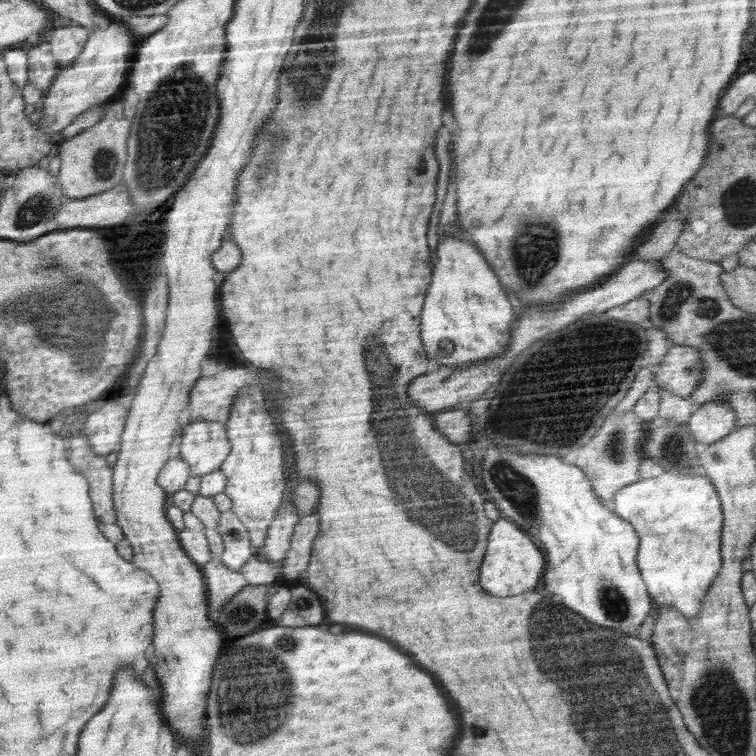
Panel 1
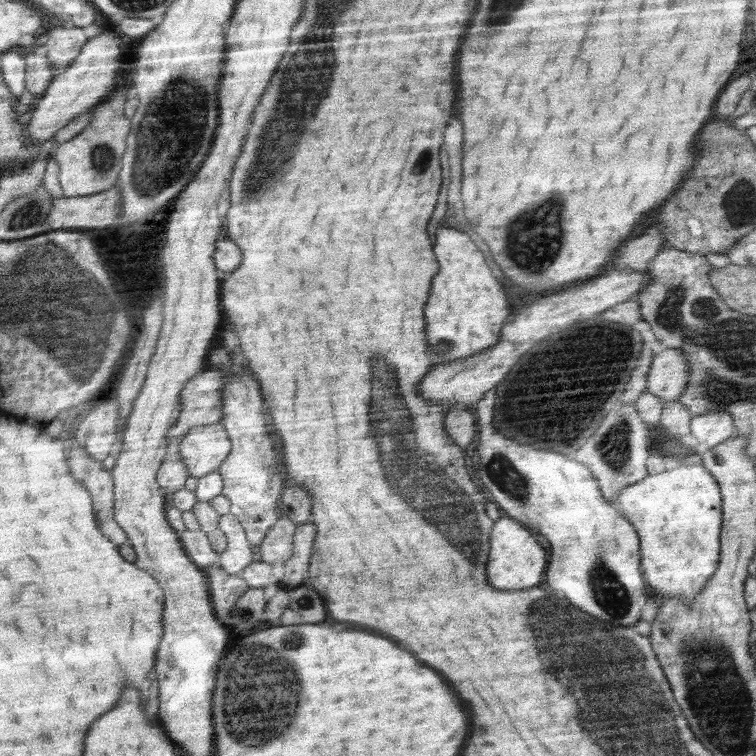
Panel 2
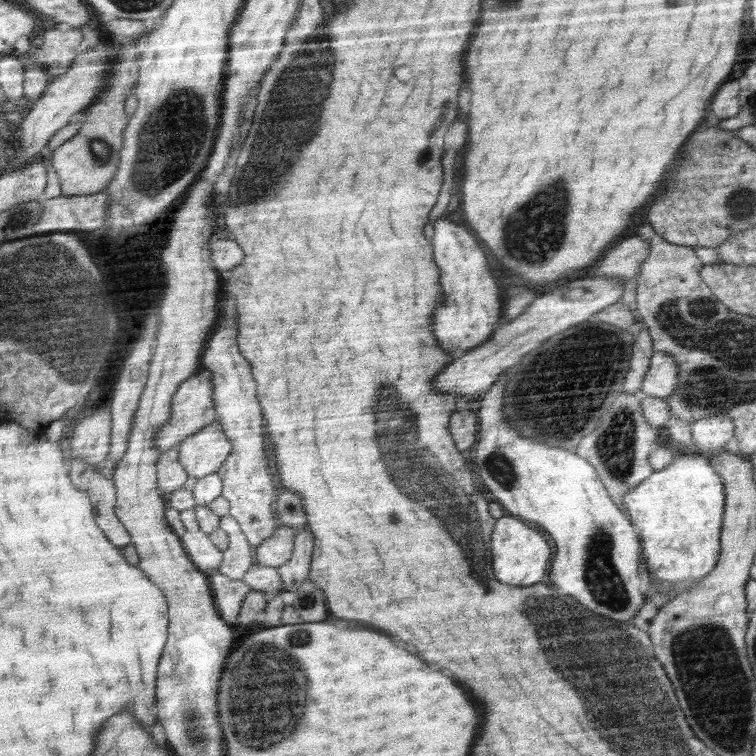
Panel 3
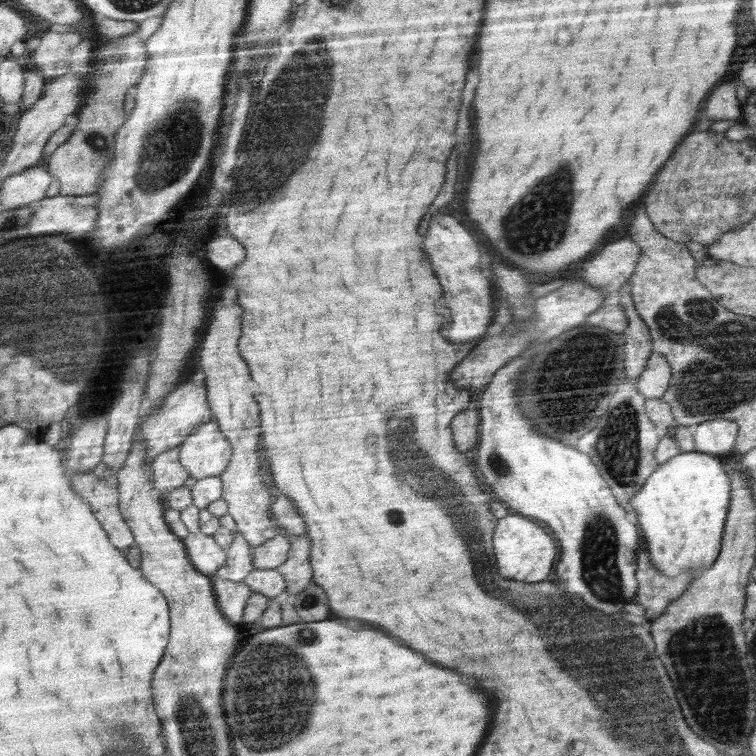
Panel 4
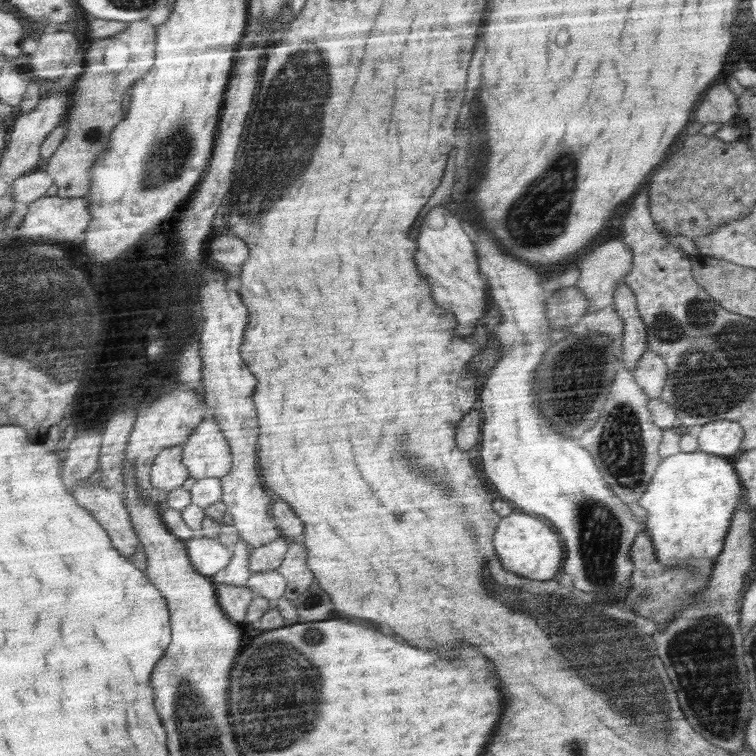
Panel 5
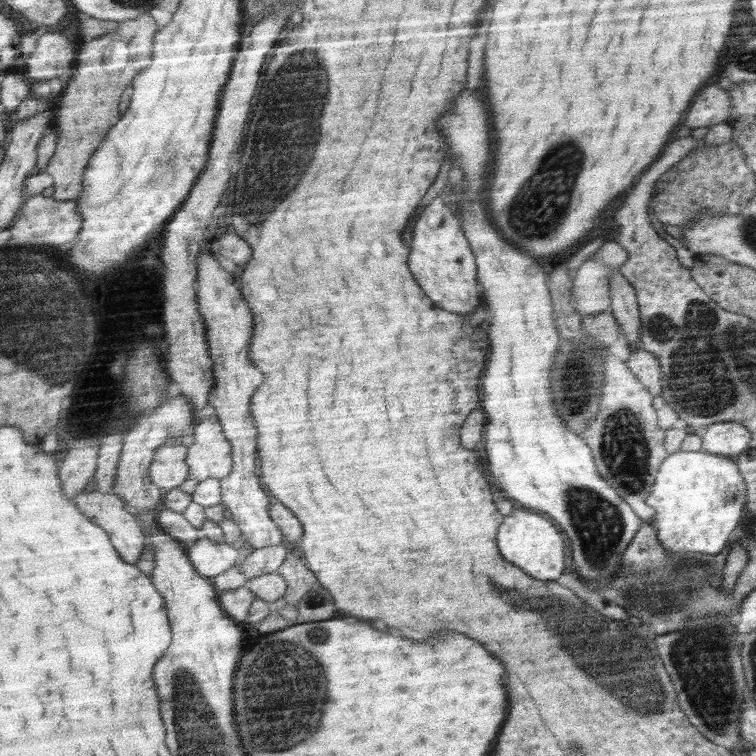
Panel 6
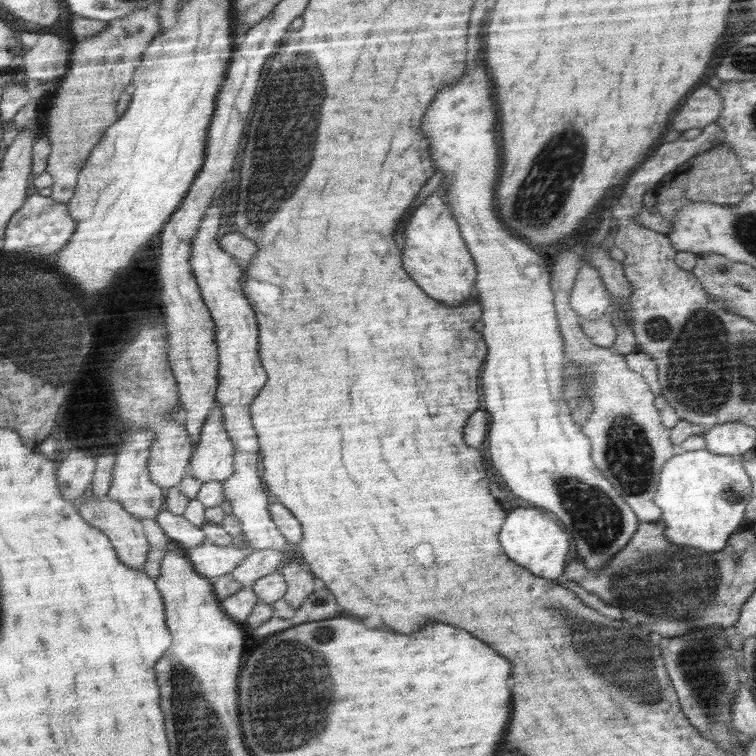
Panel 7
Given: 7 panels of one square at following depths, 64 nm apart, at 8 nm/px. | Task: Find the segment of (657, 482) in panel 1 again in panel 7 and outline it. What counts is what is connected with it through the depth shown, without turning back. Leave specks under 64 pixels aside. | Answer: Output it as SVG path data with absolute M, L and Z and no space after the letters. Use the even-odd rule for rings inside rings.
M708 449L678 452L678 460L670 460L670 468L662 472L662 492L658 492L658 504L666 508L662 522L667 526L666 539L676 545L698 547L718 552L729 542L730 535L744 524L745 511L753 498L753 482L747 474L742 460L735 456L718 455Z

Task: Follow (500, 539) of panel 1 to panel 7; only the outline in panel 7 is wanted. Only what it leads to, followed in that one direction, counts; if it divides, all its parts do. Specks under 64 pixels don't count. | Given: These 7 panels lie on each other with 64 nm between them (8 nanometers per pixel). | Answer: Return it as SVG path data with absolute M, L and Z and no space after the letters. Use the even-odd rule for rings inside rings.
M540 507L514 508L510 512L510 520L506 520L506 528L502 528L502 544L506 544L506 554L510 560L530 569L534 575L554 579L564 572L570 550L570 533L548 518Z

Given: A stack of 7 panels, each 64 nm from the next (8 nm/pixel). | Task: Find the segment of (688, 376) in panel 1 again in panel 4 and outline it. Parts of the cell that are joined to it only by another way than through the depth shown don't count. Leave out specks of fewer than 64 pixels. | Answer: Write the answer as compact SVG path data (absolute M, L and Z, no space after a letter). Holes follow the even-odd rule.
M652 351L646 361L646 369L640 373L640 378L636 382L638 392L642 392L646 399L661 398L670 385L670 377L672 368L668 360L664 355Z

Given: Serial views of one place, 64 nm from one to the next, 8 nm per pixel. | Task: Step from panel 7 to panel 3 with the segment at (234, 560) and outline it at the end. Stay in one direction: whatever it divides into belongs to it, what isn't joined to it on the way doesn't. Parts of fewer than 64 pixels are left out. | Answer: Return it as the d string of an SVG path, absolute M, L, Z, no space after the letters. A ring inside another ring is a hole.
M186 532L182 536L186 551L190 553L190 560L198 565L198 568L206 570L217 570L222 562L222 551L214 545L212 539L204 532Z

